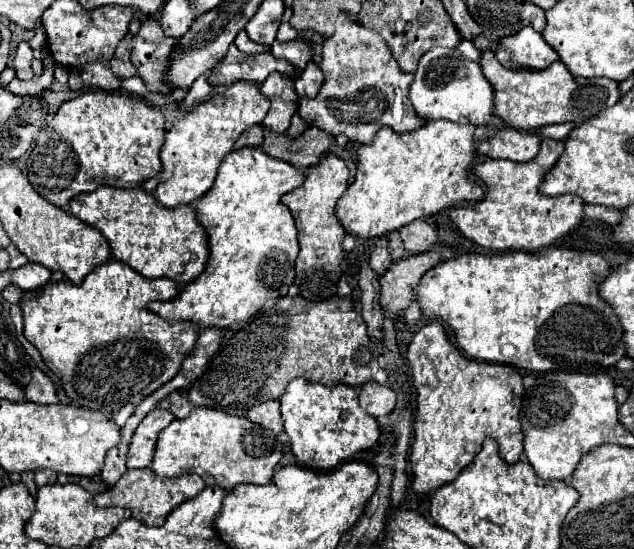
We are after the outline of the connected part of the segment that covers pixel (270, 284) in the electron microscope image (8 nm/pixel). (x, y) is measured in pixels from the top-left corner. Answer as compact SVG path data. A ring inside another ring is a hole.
M243 147L239 151L231 151L219 167L217 179L213 187L195 201L195 209L199 213L199 221L205 225L209 233L209 261L205 271L191 283L187 283L179 297L163 303L151 303L149 309L161 315L169 323L177 321L193 321L195 325L203 327L229 327L235 321L247 321L255 315L267 299L287 295L289 285L295 277L295 259L299 253L297 245L297 225L283 205L281 197L305 181L305 173L291 165L289 161L275 159L265 153L261 147Z

